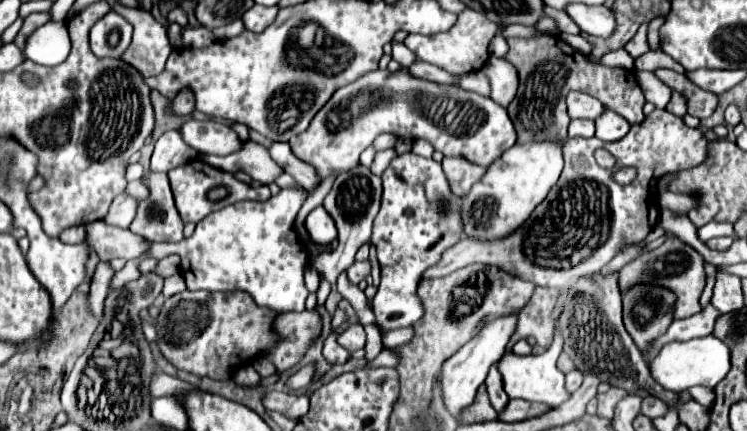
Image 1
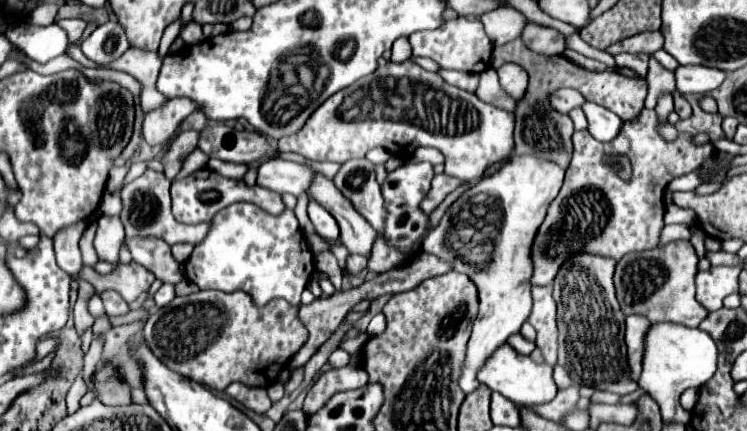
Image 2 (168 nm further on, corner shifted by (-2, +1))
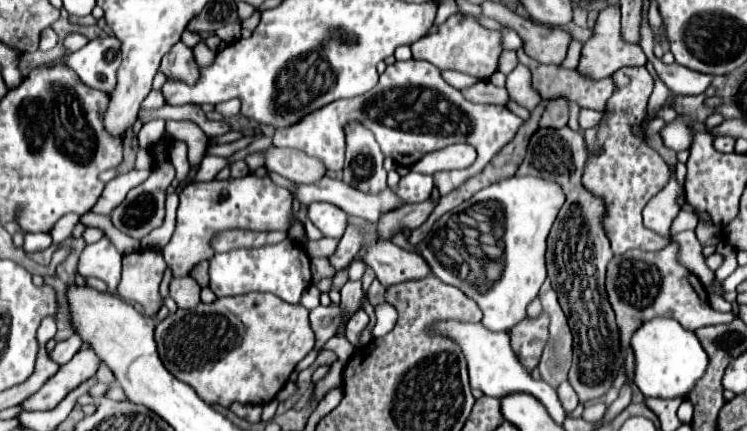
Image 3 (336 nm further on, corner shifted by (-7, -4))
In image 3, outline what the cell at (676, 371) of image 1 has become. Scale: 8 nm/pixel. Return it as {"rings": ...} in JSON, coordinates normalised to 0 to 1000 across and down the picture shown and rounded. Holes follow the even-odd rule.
{"rings":[[[878,735],[862,749],[846,777],[843,800],[851,824],[849,889],[862,921],[918,926],[918,916],[929,903],[929,889],[934,889],[934,879],[940,879],[940,870],[945,865],[950,838],[932,773],[918,768],[908,745],[892,735]]]}

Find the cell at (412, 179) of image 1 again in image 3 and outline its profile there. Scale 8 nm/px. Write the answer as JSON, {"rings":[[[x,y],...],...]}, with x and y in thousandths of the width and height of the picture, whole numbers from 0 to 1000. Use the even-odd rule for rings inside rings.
{"rings":[[[549,397],[546,406],[541,406],[535,415],[530,452],[538,462],[538,471],[562,471],[576,457],[578,439],[581,439],[578,406],[565,406],[565,401]]]}

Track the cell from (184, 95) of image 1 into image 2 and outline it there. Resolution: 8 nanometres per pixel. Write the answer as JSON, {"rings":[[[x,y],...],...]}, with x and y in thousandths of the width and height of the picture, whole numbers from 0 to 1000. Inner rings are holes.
{"rings":[[[232,227],[216,255],[205,255],[191,278],[191,316],[202,339],[221,334],[237,302],[237,292],[269,246],[253,227]]]}

